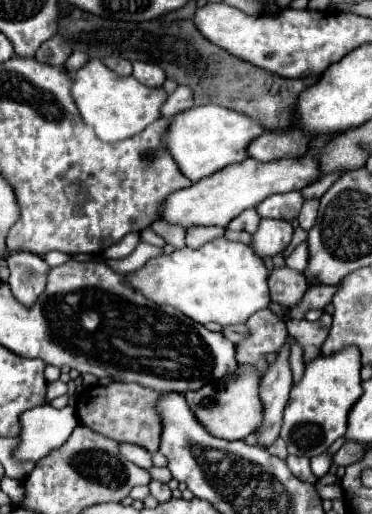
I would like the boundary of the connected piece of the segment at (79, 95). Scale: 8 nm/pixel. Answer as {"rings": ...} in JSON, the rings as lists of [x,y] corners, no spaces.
{"rings":[[[90,59],[74,73],[72,97],[84,123],[90,125],[102,141],[122,141],[126,137],[138,135],[156,119],[160,119],[160,107],[168,99],[162,87],[152,89],[138,83],[134,77],[114,75],[114,71],[106,69],[100,59]]]}

